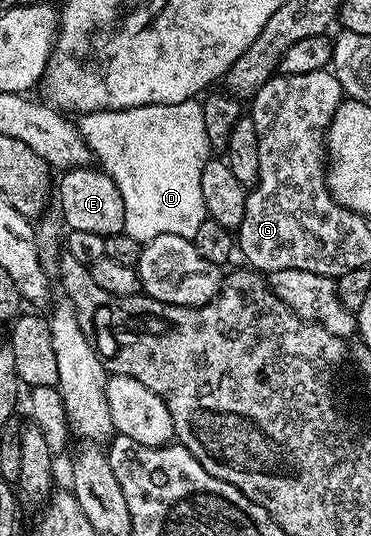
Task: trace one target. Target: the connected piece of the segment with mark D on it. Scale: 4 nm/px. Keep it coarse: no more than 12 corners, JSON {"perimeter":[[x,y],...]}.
{"perimeter":[[202,102],[100,109],[79,128],[124,233],[207,220]]}

